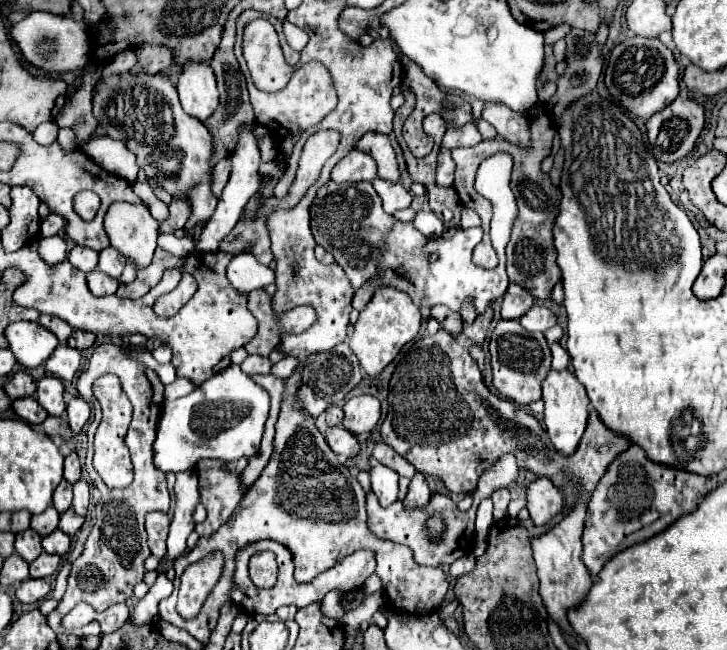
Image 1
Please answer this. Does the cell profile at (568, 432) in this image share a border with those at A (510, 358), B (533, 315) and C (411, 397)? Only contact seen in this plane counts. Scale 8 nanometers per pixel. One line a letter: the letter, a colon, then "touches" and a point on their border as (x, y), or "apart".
A: touches (542, 383)
B: apart
C: touches (579, 443)

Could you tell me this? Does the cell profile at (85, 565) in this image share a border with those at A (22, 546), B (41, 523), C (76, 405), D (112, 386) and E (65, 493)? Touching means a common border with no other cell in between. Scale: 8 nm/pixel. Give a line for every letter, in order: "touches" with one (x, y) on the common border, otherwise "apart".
A: apart
B: apart
C: touches (82, 398)
D: touches (125, 434)
E: apart

